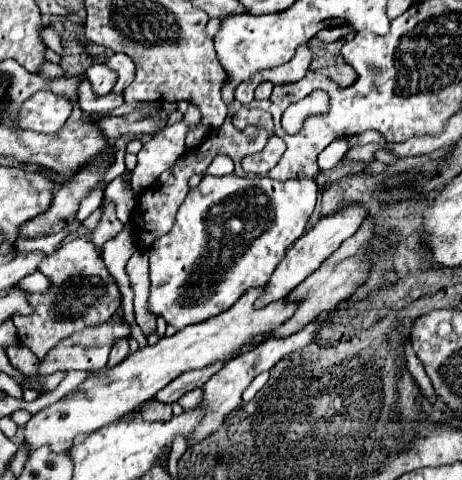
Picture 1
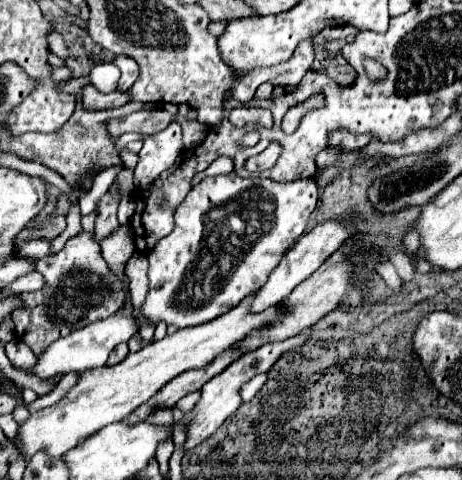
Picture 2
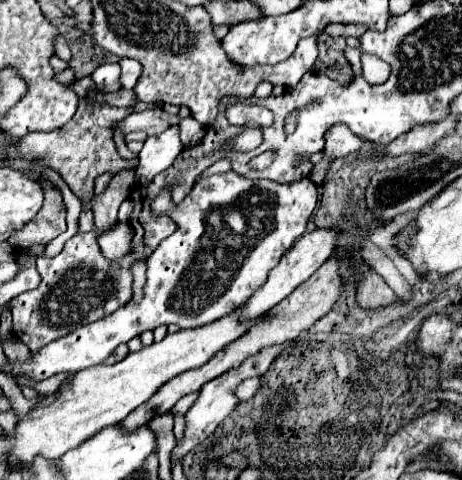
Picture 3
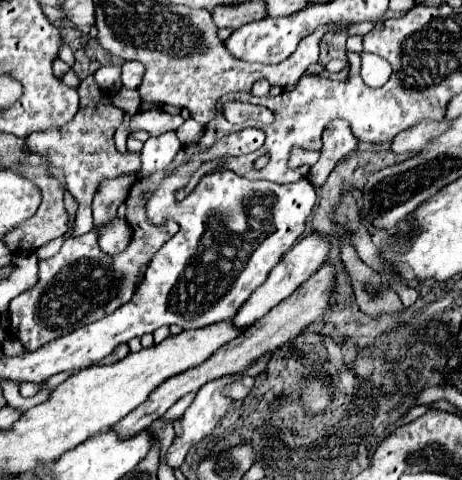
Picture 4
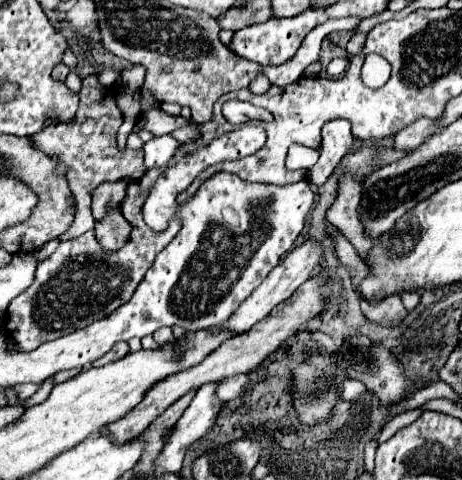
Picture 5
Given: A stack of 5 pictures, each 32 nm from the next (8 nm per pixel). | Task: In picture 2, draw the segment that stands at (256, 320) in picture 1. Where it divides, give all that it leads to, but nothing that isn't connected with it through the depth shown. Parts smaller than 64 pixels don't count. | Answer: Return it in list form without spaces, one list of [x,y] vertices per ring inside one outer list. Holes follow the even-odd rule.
[[[248,296],[244,304],[232,308],[232,312],[226,312],[226,316],[220,316],[196,328],[178,330],[176,334],[170,334],[160,342],[152,342],[138,352],[128,354],[116,366],[100,366],[80,372],[76,386],[70,388],[56,404],[30,414],[26,422],[18,426],[18,440],[14,442],[18,454],[28,460],[38,450],[44,450],[52,458],[62,456],[100,428],[124,420],[178,374],[192,368],[202,368],[204,364],[208,364],[208,360],[220,356],[220,352],[224,352],[228,344],[236,344],[240,336],[248,336],[248,332],[252,332],[252,328],[260,328],[260,324],[268,324],[272,316],[280,316],[278,306],[272,306],[260,314],[248,314],[250,302],[252,296]]]

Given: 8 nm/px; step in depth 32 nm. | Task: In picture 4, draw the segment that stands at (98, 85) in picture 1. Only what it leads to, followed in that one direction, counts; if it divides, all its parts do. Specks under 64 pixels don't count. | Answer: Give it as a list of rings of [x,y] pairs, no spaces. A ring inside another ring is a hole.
[[[102,66],[94,76],[96,76],[96,82],[100,84],[100,88],[104,88],[104,90],[122,88],[120,68],[118,66]]]

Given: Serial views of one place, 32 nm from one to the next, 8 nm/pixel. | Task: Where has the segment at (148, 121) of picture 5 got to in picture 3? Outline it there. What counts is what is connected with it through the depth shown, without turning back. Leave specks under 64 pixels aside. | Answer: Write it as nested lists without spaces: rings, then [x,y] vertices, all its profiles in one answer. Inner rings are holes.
[[[150,108],[144,112],[132,112],[128,118],[124,118],[116,130],[124,132],[134,132],[134,130],[144,130],[148,136],[156,136],[164,132],[168,126],[178,126],[180,116],[172,116],[164,112],[162,108]]]

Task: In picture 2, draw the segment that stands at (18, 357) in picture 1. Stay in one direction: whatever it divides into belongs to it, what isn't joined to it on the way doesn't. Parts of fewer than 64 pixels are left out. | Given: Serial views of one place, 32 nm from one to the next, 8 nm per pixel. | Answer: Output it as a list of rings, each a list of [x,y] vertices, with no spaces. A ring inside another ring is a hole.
[[[21,341],[7,343],[5,345],[5,353],[14,367],[27,373],[36,363],[36,356],[32,350]]]

